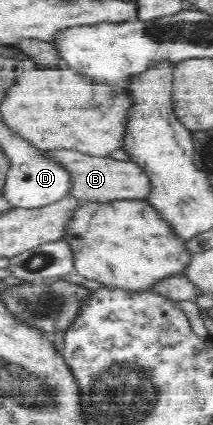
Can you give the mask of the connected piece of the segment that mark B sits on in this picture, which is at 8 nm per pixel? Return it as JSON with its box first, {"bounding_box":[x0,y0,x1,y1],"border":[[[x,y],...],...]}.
{"bounding_box":[50,149,154,203],"border":[[[57,149],[50,151],[63,165],[74,174],[75,186],[71,190],[73,197],[87,202],[109,203],[113,201],[147,201],[154,192],[150,174],[138,162],[115,160],[110,155],[94,155],[75,149]]]}

